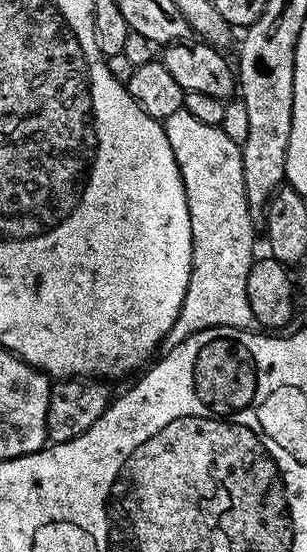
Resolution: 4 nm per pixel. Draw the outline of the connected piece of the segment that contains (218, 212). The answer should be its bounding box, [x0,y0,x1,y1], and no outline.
[162,109,257,344]

